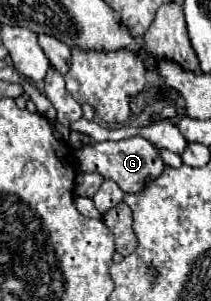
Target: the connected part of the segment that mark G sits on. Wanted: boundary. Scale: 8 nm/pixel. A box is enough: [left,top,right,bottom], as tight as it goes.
[74,135,165,193]

